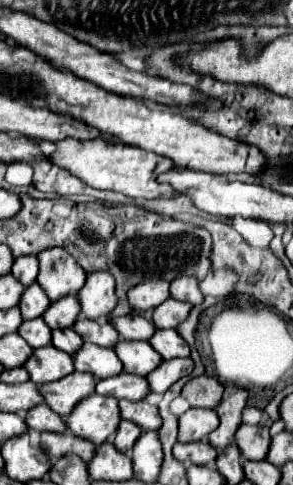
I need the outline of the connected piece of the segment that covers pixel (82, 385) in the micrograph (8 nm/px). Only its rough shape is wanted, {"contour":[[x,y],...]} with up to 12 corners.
{"contour":[[73,371],[37,385],[45,405],[67,417],[95,391],[93,375]]}

